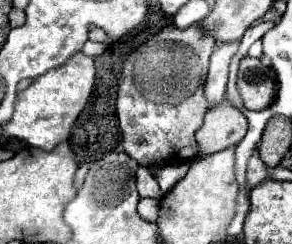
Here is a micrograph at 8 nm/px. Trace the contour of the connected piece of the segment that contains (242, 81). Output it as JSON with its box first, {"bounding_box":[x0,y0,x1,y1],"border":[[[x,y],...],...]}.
{"bounding_box":[236,58,276,110],"border":[[[244,58],[238,70],[236,86],[248,110],[264,110],[270,106],[276,94],[274,80],[268,74],[260,72],[258,66],[264,66],[258,58]]]}

